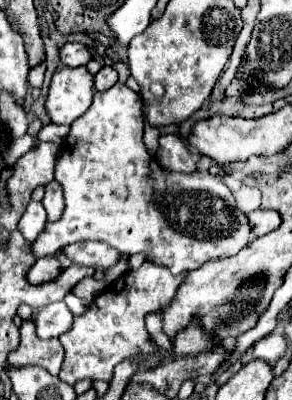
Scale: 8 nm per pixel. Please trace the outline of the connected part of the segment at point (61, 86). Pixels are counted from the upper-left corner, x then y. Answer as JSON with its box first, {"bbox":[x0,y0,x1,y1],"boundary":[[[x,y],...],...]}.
{"bbox":[45,66,93,124],"boundary":[[[63,66],[53,74],[45,100],[47,114],[55,124],[73,124],[87,112],[93,98],[93,76],[85,66]]]}

